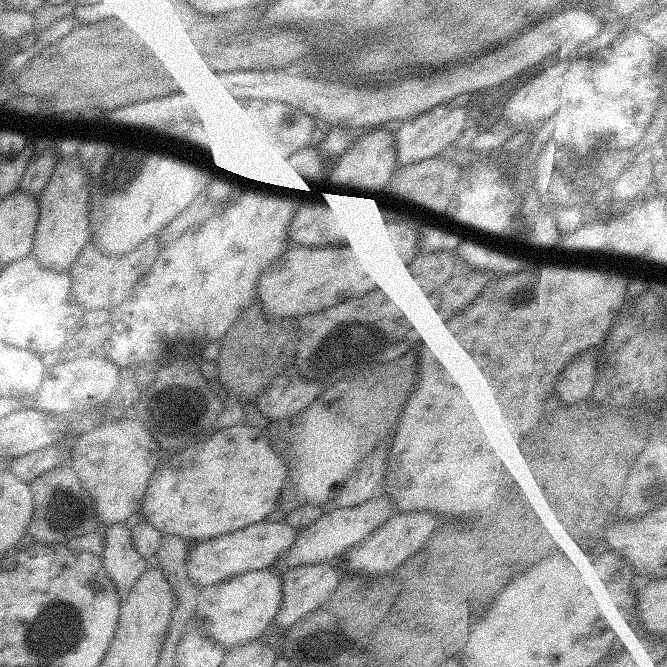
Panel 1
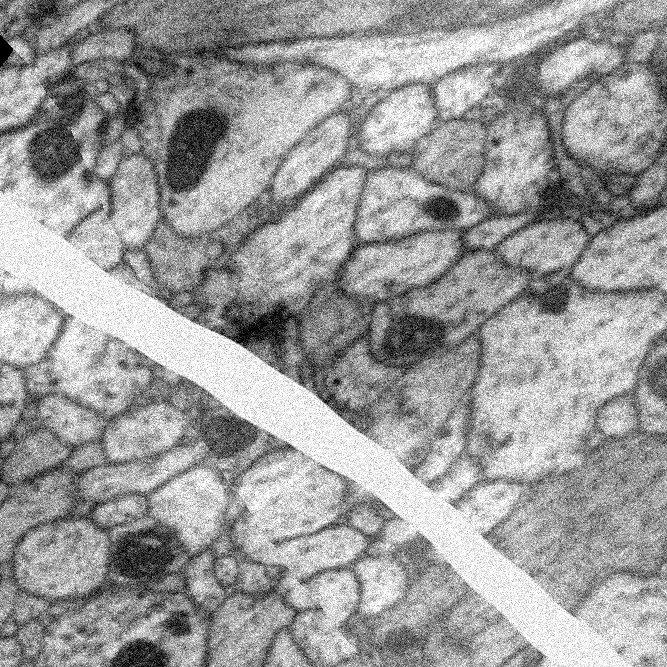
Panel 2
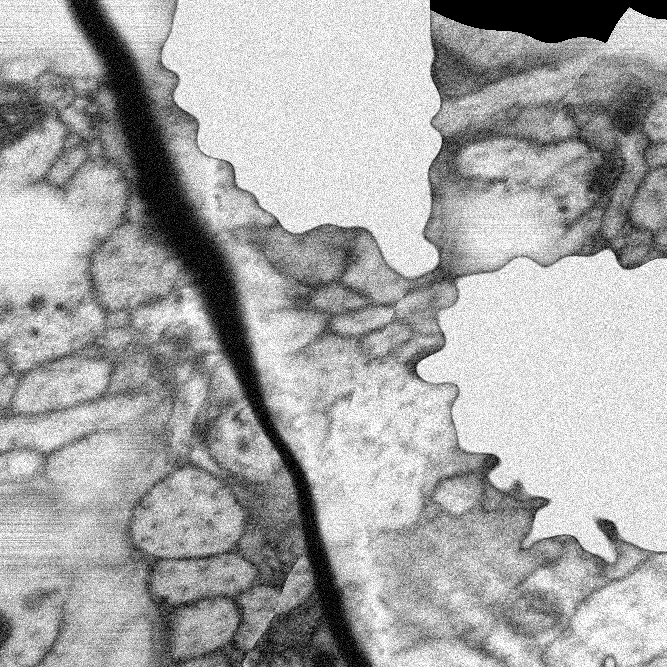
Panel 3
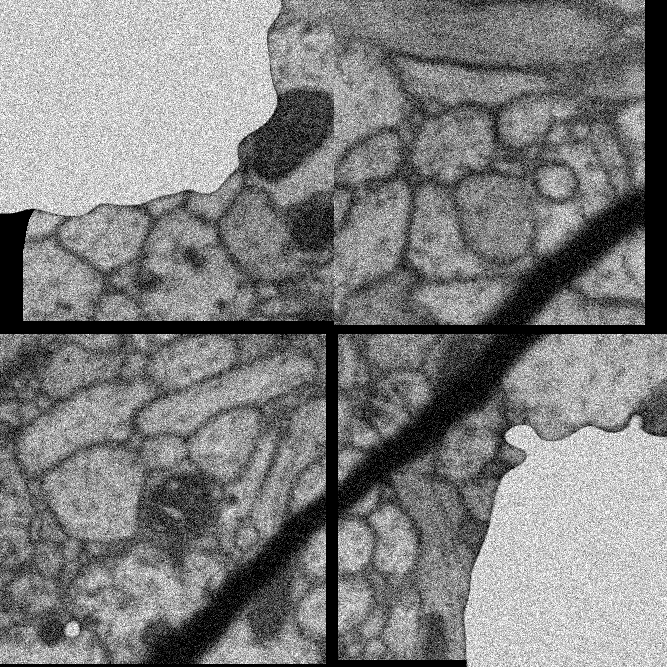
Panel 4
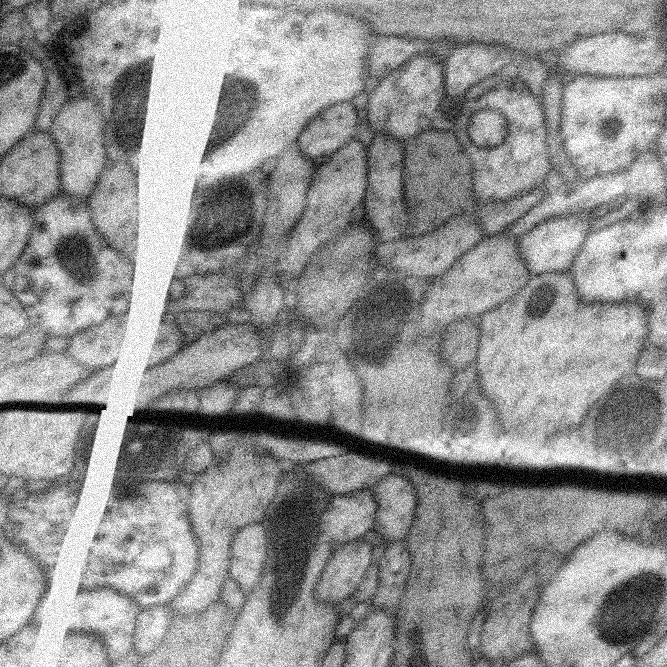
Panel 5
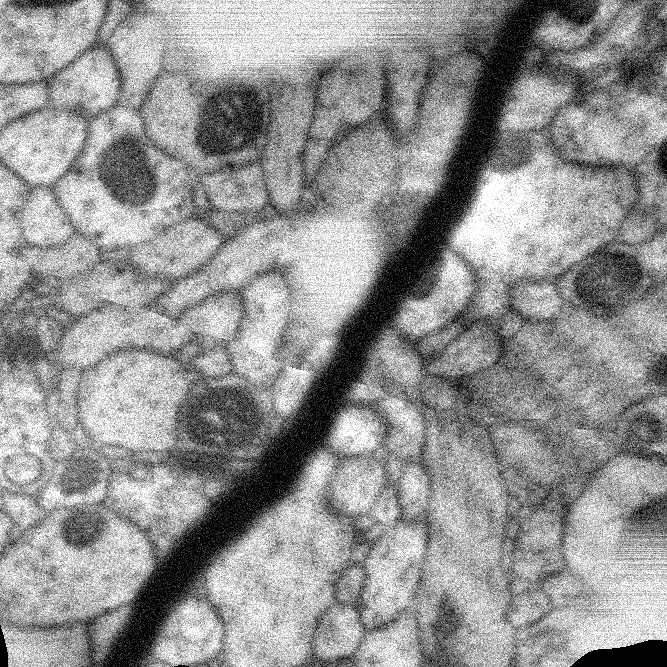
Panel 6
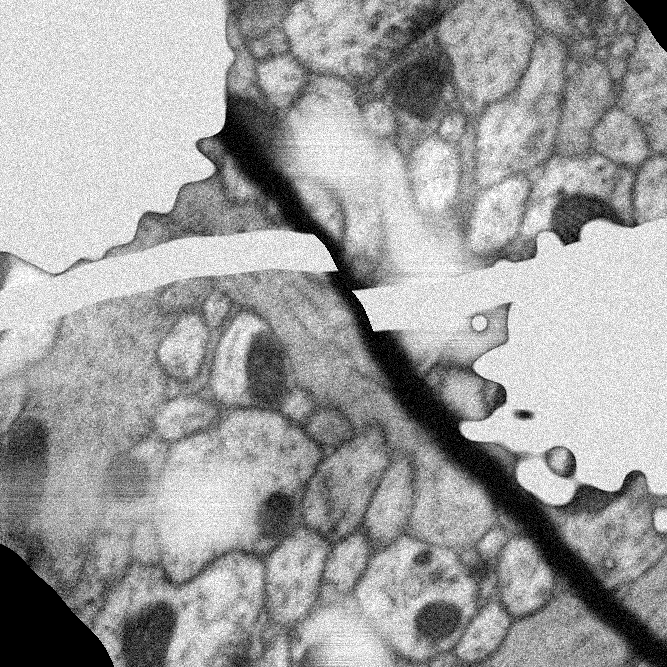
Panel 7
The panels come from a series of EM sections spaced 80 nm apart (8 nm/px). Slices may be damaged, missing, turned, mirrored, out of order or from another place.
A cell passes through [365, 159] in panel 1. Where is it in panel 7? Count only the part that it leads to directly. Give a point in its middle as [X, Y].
[525, 578]

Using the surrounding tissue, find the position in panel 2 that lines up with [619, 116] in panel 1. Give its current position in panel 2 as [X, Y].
[627, 146]

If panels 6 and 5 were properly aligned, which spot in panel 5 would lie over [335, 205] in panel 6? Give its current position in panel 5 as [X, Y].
[315, 298]

